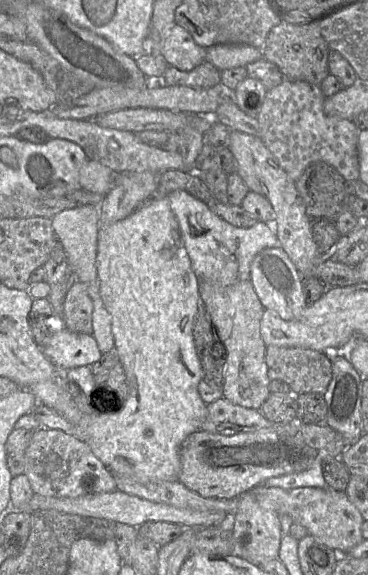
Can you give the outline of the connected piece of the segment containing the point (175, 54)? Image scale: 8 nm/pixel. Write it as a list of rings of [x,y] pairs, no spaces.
[[[174,24],[163,42],[161,55],[169,66],[191,71],[205,61],[207,49],[198,45],[191,34]]]

